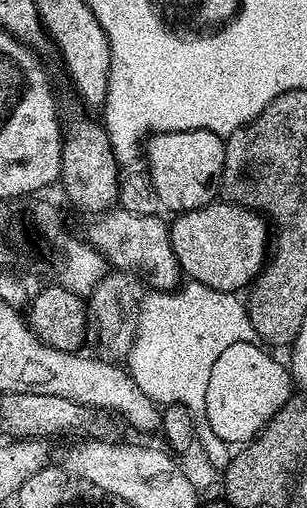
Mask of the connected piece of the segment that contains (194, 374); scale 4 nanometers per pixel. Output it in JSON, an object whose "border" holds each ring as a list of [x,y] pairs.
{"border":[[[193,281],[183,282],[172,291],[151,290],[149,294],[143,297],[142,304],[138,307],[138,328],[132,331],[132,342],[125,356],[127,359],[124,360],[124,366],[129,371],[132,381],[136,381],[139,392],[151,403],[161,405],[163,408],[180,405],[187,410],[193,419],[197,446],[202,446],[202,451],[212,466],[225,469],[230,464],[232,451],[203,418],[204,397],[207,392],[208,377],[211,376],[216,357],[220,356],[228,345],[236,342],[259,342],[256,329],[252,329],[252,321],[246,312],[246,304],[241,298],[238,300],[237,294],[212,289],[208,285],[200,285]]]}

